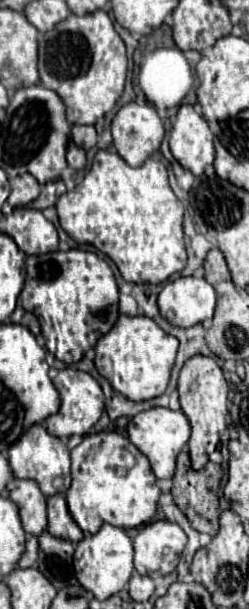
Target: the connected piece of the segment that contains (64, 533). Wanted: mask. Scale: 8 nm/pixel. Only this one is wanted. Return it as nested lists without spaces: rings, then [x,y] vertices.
[[[54,494],[48,500],[48,532],[56,538],[70,540],[72,544],[78,544],[82,540],[82,530],[72,520],[64,494]]]

